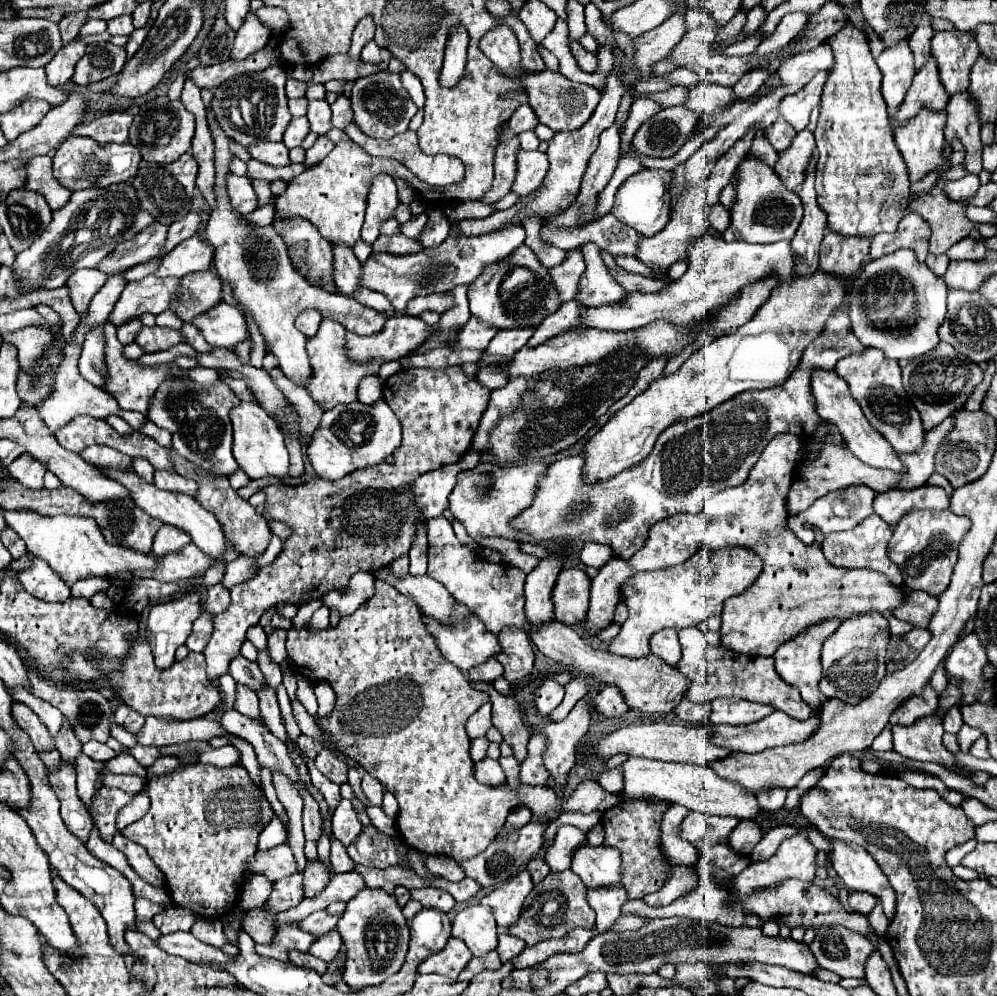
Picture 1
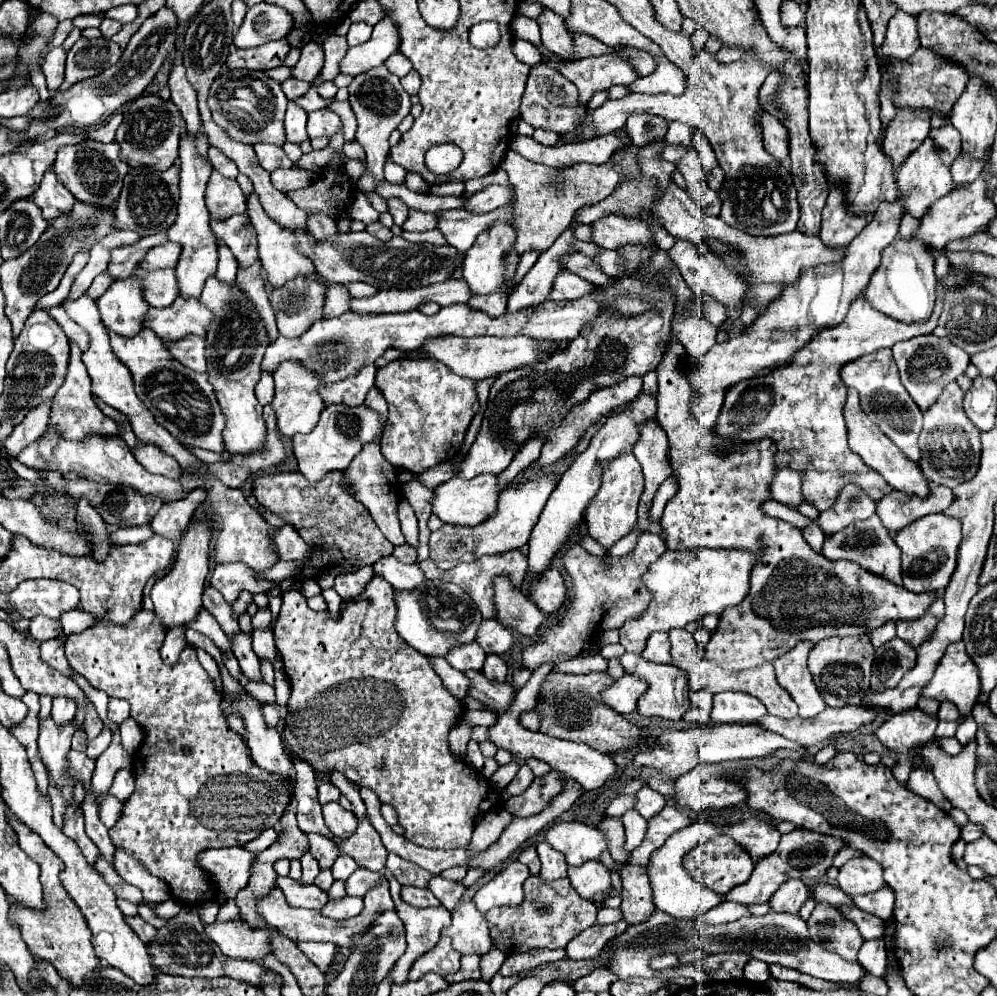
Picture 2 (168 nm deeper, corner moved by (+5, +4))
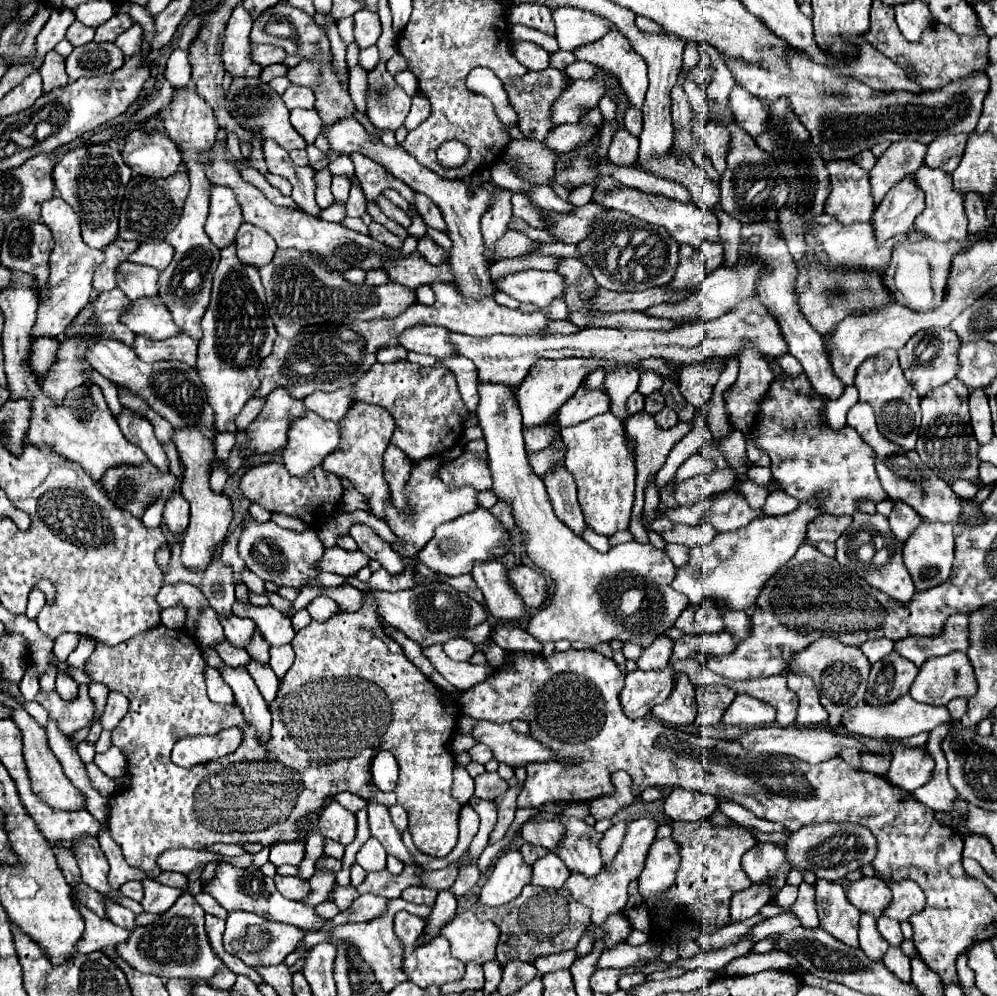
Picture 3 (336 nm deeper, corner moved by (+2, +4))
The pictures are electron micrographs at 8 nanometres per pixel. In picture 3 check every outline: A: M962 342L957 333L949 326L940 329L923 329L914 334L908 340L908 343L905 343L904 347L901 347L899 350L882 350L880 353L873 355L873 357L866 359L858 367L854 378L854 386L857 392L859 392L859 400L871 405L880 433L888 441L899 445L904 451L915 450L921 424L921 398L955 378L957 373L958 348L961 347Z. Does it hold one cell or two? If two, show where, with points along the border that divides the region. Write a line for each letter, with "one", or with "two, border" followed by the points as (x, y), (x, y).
A: two, border (897, 350), (896, 353), (903, 377), (920, 398)

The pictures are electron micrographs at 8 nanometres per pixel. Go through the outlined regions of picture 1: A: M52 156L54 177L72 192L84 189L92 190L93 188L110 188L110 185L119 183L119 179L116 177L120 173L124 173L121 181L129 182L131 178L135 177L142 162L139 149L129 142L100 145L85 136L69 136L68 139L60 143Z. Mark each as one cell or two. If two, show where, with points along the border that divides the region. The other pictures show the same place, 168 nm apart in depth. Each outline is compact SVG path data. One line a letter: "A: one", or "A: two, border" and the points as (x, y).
A: one

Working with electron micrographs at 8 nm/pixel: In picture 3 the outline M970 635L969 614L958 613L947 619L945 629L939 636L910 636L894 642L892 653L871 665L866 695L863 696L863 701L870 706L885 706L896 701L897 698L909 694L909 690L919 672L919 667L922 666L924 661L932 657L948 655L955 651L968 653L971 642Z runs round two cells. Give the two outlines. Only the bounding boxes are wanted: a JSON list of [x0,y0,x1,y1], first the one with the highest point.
[[894,613,971,667],[863,650,918,706]]

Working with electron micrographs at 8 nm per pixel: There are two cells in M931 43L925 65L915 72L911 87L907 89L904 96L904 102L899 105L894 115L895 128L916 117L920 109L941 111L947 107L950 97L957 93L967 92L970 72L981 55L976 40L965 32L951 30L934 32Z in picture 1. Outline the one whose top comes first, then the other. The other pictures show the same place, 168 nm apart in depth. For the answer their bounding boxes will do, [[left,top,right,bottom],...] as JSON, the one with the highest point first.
[[929,30,980,97],[894,54,950,128]]

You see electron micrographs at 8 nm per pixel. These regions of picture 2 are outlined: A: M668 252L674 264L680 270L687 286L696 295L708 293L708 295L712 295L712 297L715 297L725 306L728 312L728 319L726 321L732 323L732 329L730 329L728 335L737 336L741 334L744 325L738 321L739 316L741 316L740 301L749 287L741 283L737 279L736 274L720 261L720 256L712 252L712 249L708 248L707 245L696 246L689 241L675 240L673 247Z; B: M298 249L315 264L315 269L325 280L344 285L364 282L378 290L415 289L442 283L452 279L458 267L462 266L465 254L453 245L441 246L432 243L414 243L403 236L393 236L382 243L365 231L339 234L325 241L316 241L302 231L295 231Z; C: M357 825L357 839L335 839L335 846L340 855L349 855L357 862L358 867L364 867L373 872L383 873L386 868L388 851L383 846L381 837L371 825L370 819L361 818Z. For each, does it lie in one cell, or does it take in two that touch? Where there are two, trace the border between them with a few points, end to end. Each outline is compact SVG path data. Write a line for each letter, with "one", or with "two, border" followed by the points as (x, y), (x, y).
A: one
B: one
C: one

